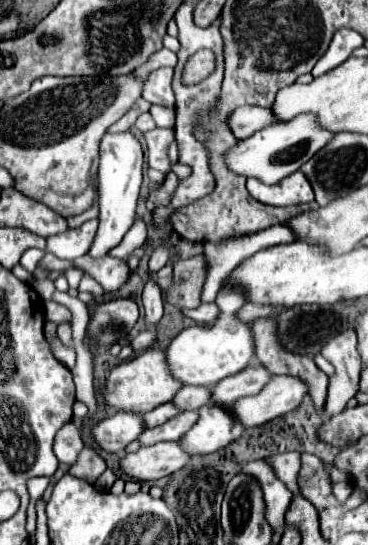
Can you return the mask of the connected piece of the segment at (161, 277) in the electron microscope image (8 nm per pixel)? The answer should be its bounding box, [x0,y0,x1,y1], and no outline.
[150,264,172,290]

